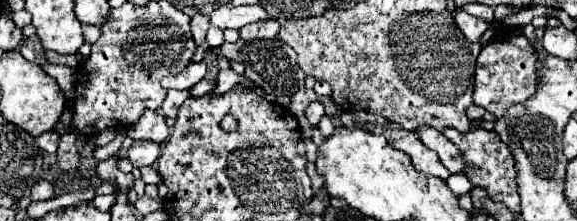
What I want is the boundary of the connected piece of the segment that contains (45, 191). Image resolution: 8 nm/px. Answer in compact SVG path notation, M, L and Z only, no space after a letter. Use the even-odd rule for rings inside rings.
M39 181L33 191L31 191L31 199L33 201L47 201L55 197L55 185L49 181Z

